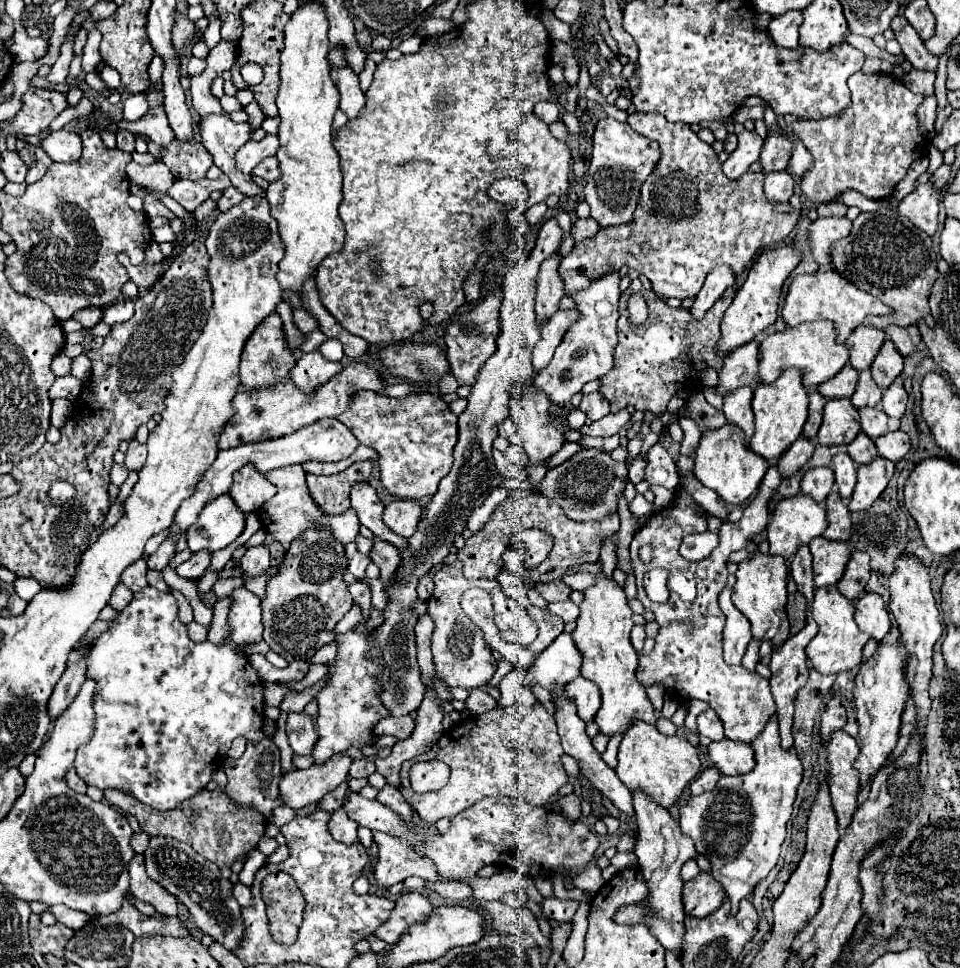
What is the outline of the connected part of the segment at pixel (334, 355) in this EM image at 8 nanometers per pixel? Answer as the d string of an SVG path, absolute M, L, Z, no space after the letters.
M326 340L320 346L320 352L324 354L324 358L330 358L330 360L342 360L344 358L344 348L342 348L342 342L338 342L338 340Z

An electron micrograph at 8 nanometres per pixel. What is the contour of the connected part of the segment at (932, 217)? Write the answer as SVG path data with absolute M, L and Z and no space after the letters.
M926 182L900 200L898 212L902 216L910 218L920 230L934 236L934 232L938 228L940 194L942 194L942 190L934 188L932 182Z

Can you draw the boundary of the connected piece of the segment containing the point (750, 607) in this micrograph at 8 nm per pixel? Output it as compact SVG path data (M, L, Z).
M754 550L750 560L738 564L732 602L750 620L752 636L758 640L772 640L774 646L780 646L790 636L790 624L784 610L788 598L786 586L788 586L788 566L782 556L762 554L760 550Z

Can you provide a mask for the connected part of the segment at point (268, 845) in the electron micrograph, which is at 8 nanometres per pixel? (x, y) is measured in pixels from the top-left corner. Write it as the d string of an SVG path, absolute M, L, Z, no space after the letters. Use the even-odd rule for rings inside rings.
M262 836L258 842L258 850L268 858L270 854L276 852L276 848L279 847L278 842L274 838L268 838L268 836Z

